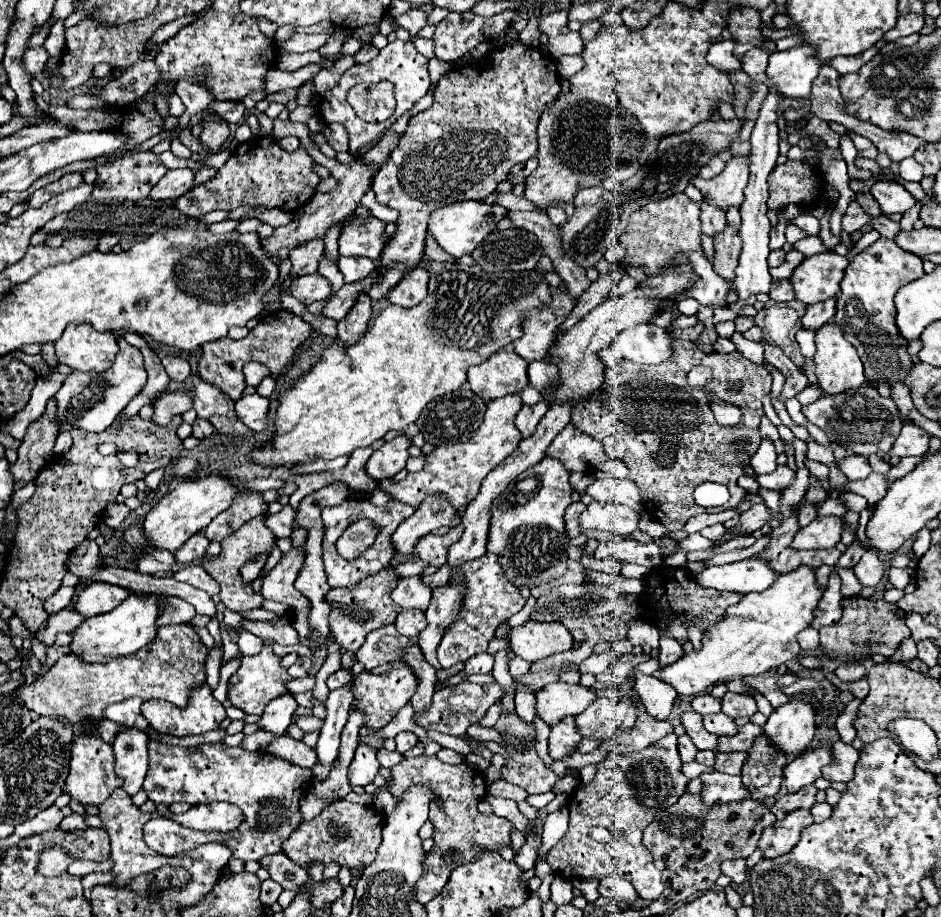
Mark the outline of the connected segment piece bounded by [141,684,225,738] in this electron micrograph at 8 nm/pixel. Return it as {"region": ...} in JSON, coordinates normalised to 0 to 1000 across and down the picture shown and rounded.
{"region":[[[216,746],[214,750],[207,750],[203,761],[201,761],[201,770],[197,774],[188,772],[182,766],[173,766],[173,763],[156,763],[150,770],[150,779],[158,785],[160,794],[171,798],[171,800],[180,800],[180,803],[203,803],[203,800],[218,800],[224,796],[231,796],[233,790],[239,785],[239,772],[235,766],[231,766],[224,757],[224,750],[220,746]]]}

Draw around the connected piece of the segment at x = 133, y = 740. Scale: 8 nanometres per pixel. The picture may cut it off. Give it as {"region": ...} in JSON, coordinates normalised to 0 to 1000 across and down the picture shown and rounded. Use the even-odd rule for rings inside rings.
{"region":[[[146,792],[129,796],[120,807],[122,820],[122,842],[133,851],[131,862],[141,868],[150,862],[156,846],[156,814],[158,800]]]}

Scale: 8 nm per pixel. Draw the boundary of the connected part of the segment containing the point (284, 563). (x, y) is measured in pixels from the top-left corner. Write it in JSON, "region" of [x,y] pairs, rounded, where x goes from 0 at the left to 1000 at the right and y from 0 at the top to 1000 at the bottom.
{"region":[[[311,598],[307,604],[303,604],[296,615],[279,630],[279,639],[277,639],[277,648],[279,652],[284,654],[292,654],[292,656],[303,656],[309,661],[311,665],[311,675],[309,677],[310,683],[318,691],[318,700],[321,703],[328,704],[335,720],[333,720],[333,728],[328,735],[335,735],[345,715],[348,715],[348,709],[345,707],[335,707],[328,702],[328,678],[326,678],[326,672],[328,672],[328,654],[311,639],[320,617],[322,617],[322,611],[324,611],[324,602],[322,600],[316,600]]]}

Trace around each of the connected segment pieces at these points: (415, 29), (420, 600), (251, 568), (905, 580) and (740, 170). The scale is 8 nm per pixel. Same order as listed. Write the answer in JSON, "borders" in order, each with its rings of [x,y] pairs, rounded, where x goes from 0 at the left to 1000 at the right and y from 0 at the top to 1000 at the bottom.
{"borders":[[[[437,9],[435,13],[422,17],[420,24],[422,24],[426,31],[435,33],[435,37],[441,41],[441,39],[445,39],[445,35],[450,33],[450,28],[454,28],[454,15],[447,13],[447,11],[443,11],[443,9]]],[[[447,628],[424,630],[424,637],[418,643],[416,652],[426,663],[445,663],[445,665],[452,665],[454,659],[456,659],[456,652],[458,652],[458,641],[450,637]]],[[[273,606],[273,611],[262,613],[262,615],[256,619],[258,635],[269,635],[269,632],[275,628],[275,624],[277,624],[277,619],[279,619],[282,611],[284,611],[284,606]]],[[[947,619],[944,625],[945,635],[955,643],[960,643],[970,630],[972,630],[972,623],[966,619]]],[[[777,172],[770,181],[770,185],[756,194],[739,194],[736,201],[745,207],[747,218],[768,231],[775,231],[775,227],[787,227],[790,222],[790,209],[794,205],[796,196],[796,174],[794,172]]]]}

